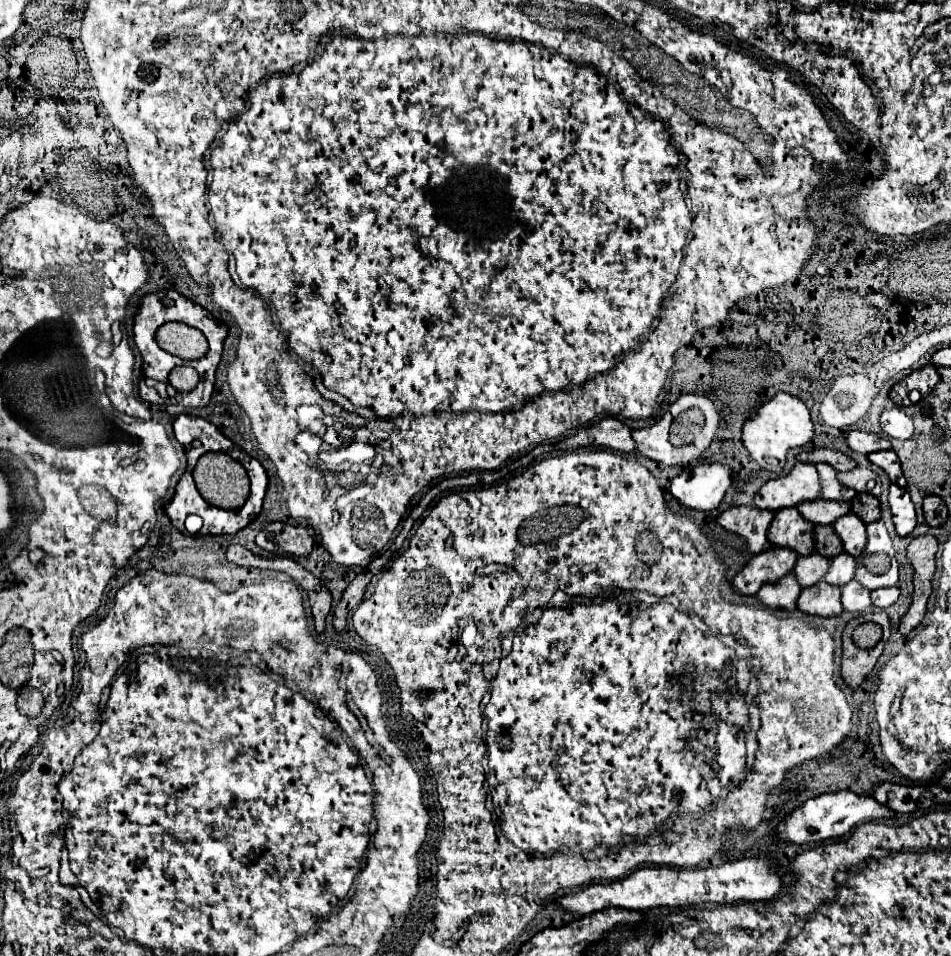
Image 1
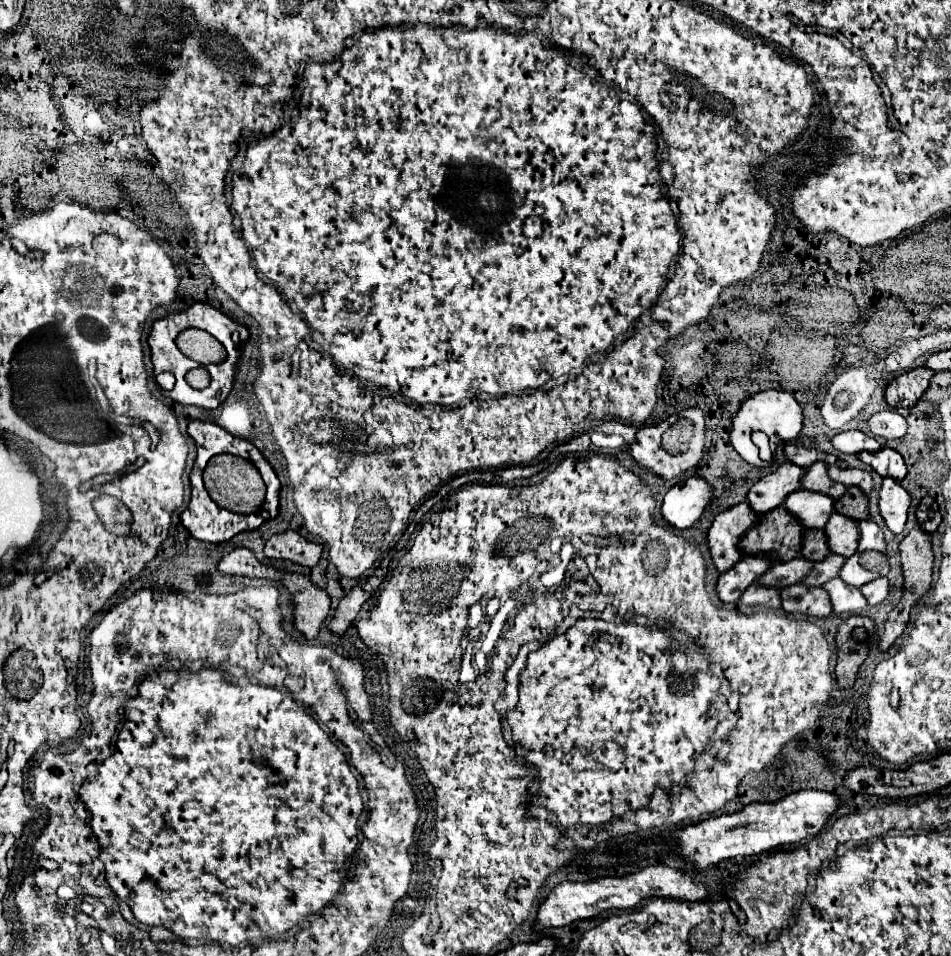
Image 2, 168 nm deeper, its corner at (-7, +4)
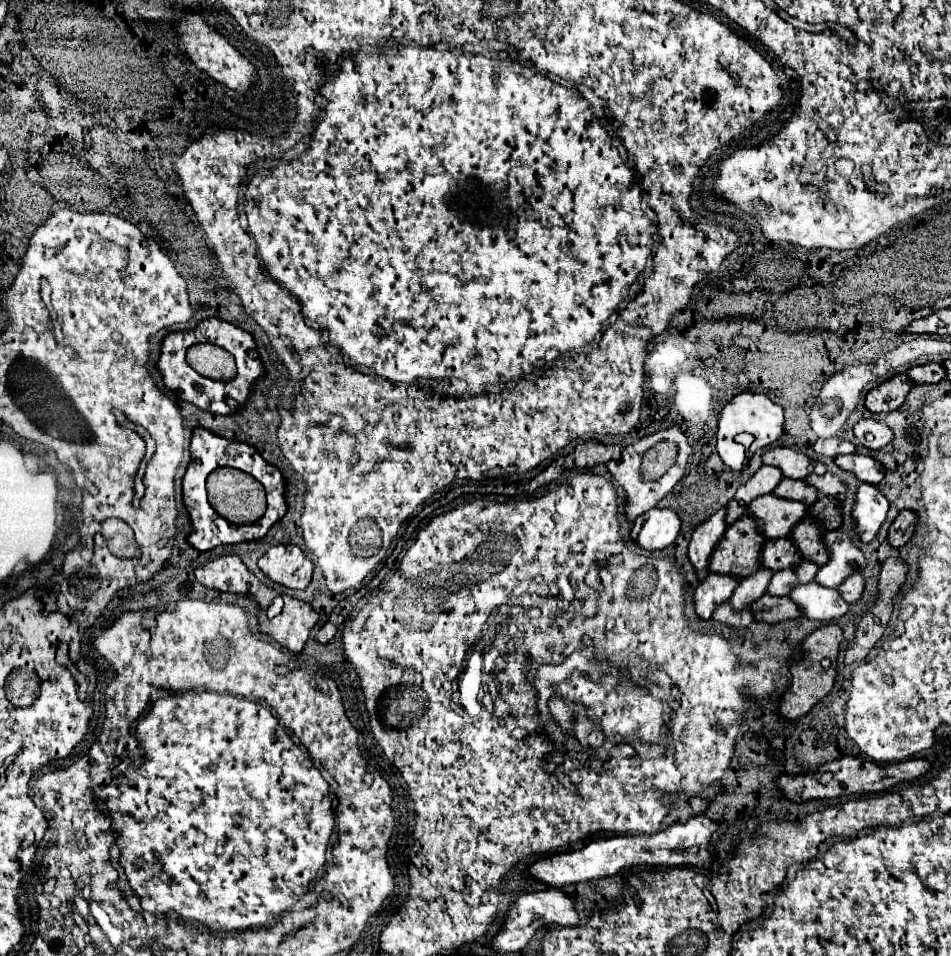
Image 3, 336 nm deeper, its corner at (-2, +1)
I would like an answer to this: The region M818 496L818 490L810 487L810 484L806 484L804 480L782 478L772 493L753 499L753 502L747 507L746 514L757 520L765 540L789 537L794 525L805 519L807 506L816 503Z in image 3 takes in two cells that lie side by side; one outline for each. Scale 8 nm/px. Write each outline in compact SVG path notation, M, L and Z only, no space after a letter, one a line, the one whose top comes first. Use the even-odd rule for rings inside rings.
M782 478L772 493L776 495L776 497L781 497L781 499L805 503L806 506L816 503L819 496L818 490L814 487L810 487L810 484L806 484L804 480L788 478Z
M769 493L753 499L746 514L757 520L765 540L768 540L789 537L794 525L805 519L806 509L805 503L781 499Z

